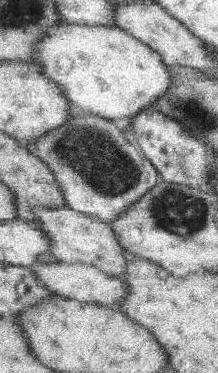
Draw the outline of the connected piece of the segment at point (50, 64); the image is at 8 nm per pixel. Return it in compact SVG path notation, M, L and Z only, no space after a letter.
M63 20L59 25L54 25L54 27L42 37L42 40L38 43L38 51L36 52L38 53L38 59L35 59L35 61L40 63L44 74L47 74L52 80L55 80L60 85L63 93L72 101L72 105L76 110L85 111L86 113L101 116L109 120L121 119L121 117L131 118L135 115L139 115L142 111L152 107L158 99L167 95L174 86L173 77L170 74L168 65L164 62L164 57L159 54L158 51L155 51L148 43L137 39L133 34L130 34L117 26L85 25Z

